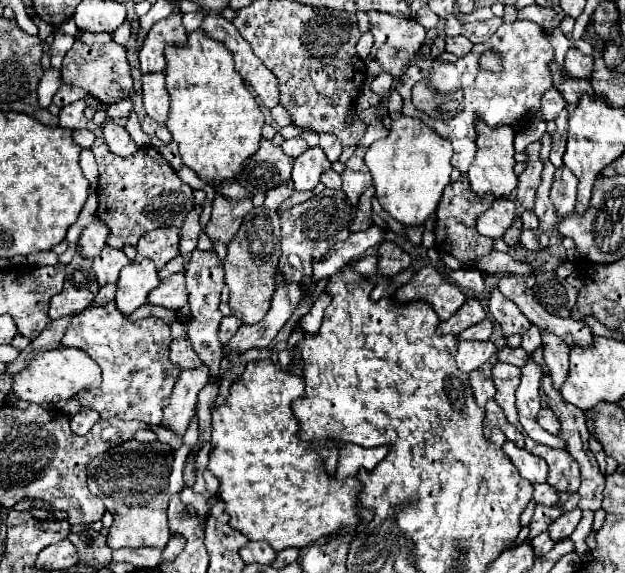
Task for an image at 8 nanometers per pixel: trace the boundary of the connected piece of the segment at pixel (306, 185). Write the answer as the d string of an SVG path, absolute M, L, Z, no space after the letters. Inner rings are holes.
M309 147L305 153L301 153L293 163L291 179L295 183L297 191L313 189L321 183L321 175L331 169L329 159L325 157L321 147Z

